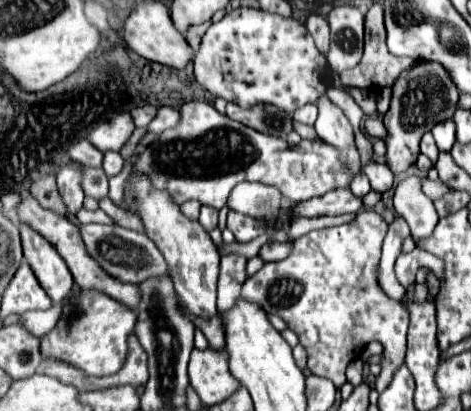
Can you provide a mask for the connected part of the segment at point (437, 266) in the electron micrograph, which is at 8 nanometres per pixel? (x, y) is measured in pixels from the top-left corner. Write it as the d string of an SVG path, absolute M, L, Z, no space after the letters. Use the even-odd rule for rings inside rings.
M413 249L411 253L403 253L397 257L397 263L395 263L395 274L399 277L402 286L408 288L415 283L416 272L421 267L429 267L435 277L439 281L443 281L443 261L439 261L435 255L423 251L423 249Z

